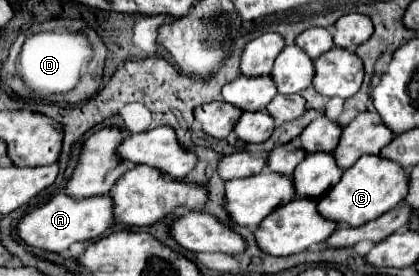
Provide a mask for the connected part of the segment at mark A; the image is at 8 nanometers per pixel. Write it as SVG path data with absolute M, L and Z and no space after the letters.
M58 193L46 205L26 213L20 219L18 235L22 237L22 241L26 241L32 247L60 253L66 251L76 241L98 239L102 233L106 233L112 227L112 217L114 217L114 203L110 195L72 199L66 193Z

